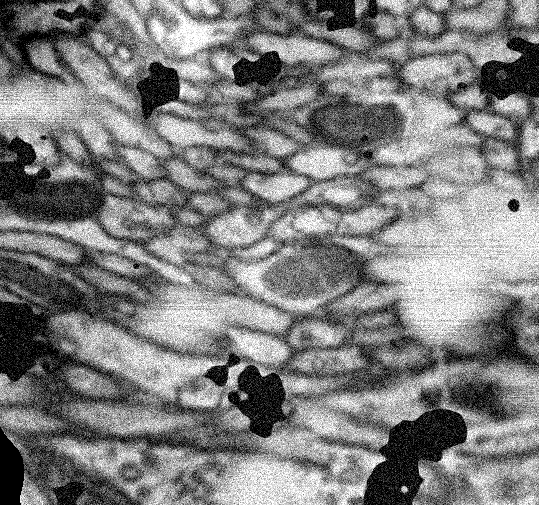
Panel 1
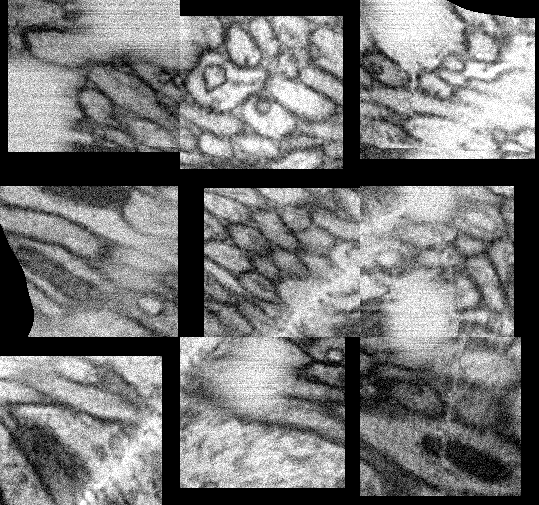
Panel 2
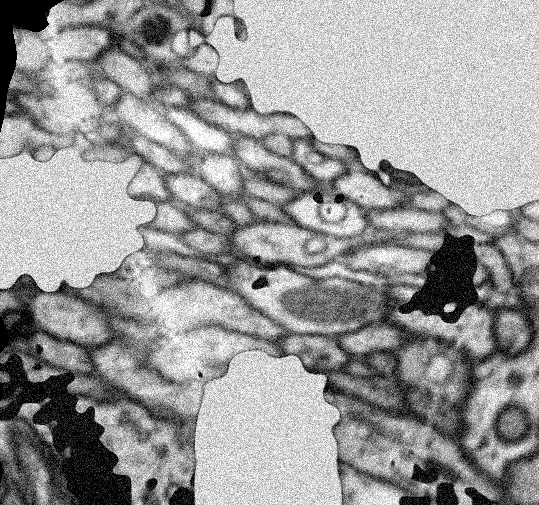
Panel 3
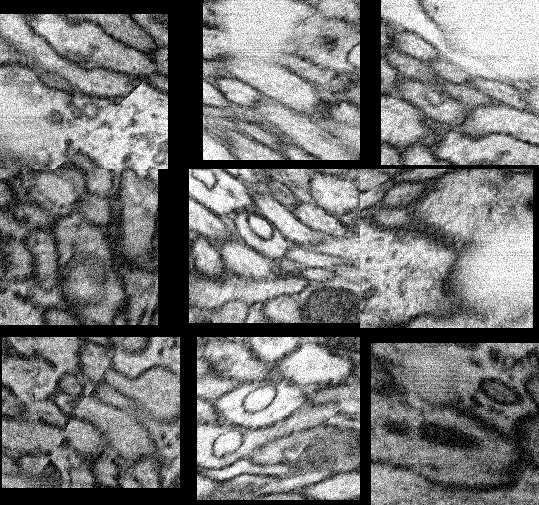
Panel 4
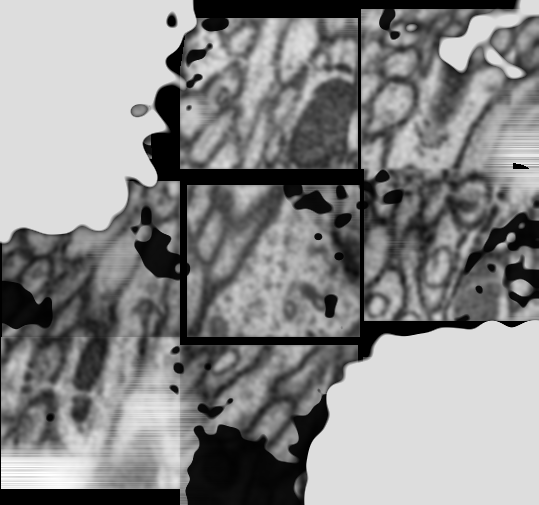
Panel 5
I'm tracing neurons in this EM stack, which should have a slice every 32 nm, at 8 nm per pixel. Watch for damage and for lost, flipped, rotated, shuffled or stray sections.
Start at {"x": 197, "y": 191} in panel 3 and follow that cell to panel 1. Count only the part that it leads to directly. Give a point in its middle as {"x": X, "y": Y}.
{"x": 163, "y": 192}

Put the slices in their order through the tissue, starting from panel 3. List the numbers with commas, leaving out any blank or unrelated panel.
3, 4, 5, 2, 1

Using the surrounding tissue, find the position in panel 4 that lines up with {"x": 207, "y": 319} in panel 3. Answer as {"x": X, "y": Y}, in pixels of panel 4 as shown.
{"x": 502, "y": 130}

